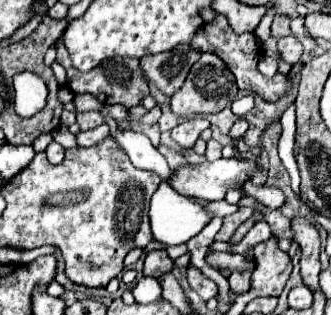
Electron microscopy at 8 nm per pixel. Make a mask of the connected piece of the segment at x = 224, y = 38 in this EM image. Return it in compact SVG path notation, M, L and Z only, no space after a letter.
M214 16L212 24L204 24L196 34L194 34L194 40L192 40L192 46L196 50L200 50L201 53L209 52L220 56L226 66L230 68L230 72L236 76L236 86L238 90L252 90L254 94L262 96L266 102L276 102L278 98L282 98L286 94L286 88L290 86L288 84L288 76L282 76L282 74L276 74L274 78L266 78L264 74L258 72L258 57L259 47L254 33L246 32L244 34L236 34L228 20L224 16Z

